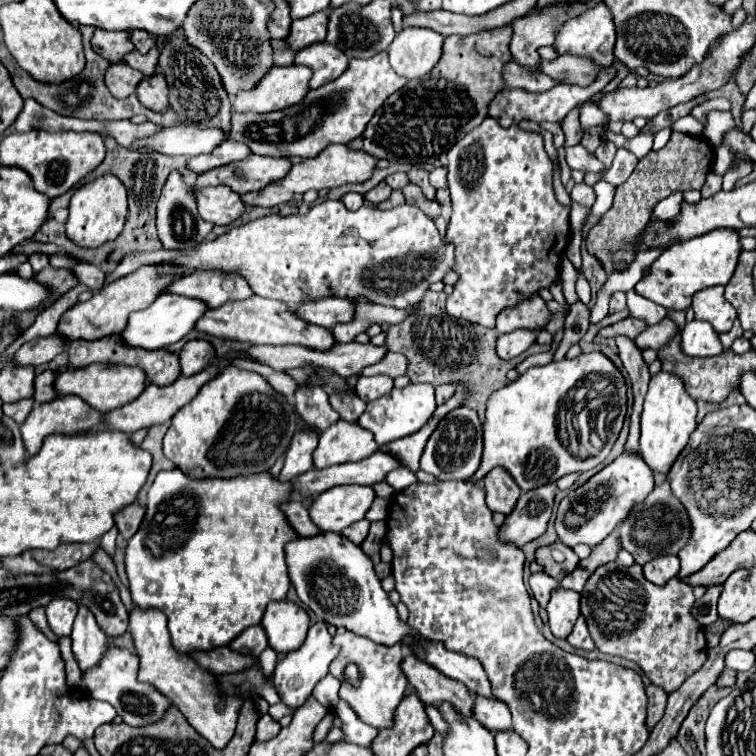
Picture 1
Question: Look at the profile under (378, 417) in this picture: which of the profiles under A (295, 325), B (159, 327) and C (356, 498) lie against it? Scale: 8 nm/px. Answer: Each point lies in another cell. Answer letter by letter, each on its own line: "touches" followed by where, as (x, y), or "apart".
A: apart
B: apart
C: apart

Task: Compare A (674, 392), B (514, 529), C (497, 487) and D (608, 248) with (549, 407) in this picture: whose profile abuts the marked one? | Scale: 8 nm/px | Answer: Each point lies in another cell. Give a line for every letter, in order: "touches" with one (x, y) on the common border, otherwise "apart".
A: apart
B: touches (539, 486)
C: touches (508, 475)
D: apart

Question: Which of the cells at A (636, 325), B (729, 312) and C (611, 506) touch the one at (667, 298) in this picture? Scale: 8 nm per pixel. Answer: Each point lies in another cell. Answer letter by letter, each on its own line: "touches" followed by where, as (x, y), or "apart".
A: apart
B: touches (703, 289)
C: apart

